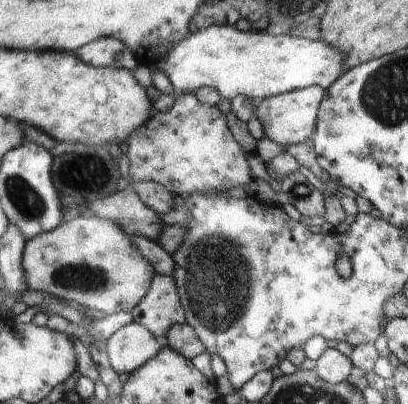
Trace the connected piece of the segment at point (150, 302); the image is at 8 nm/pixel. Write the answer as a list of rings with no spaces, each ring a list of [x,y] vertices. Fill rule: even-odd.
[[[156,273],[150,291],[131,314],[134,322],[147,326],[159,340],[176,324],[187,323],[175,278]]]

